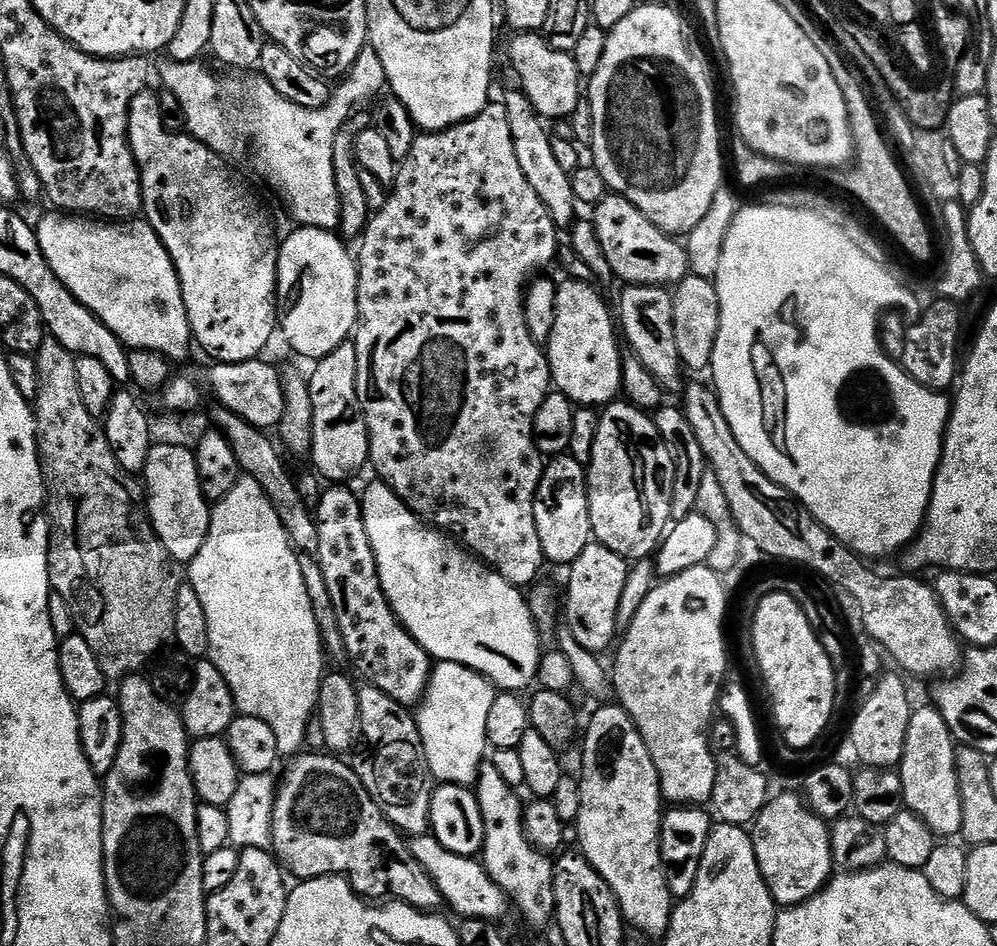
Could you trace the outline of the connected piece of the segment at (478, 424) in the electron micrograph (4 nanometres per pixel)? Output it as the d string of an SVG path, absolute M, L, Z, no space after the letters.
M489 102L474 118L470 118L461 124L455 124L453 128L447 128L441 132L424 132L417 135L414 146L410 146L410 154L399 165L396 173L396 183L391 185L390 195L387 197L385 205L380 211L368 221L367 228L364 229L362 239L359 241L360 252L358 251L358 314L360 319L356 325L354 341L357 350L357 392L361 402L361 410L365 414L366 426L369 430L369 454L371 467L376 467L376 472L383 483L398 494L398 498L410 509L416 516L426 524L432 525L433 528L440 529L441 532L455 538L463 547L467 548L473 556L484 561L488 567L493 568L506 582L517 586L532 586L537 583L540 571L546 567L542 542L538 538L538 526L534 522L534 506L536 505L536 491L540 485L540 479L544 476L545 457L541 456L536 443L532 427L534 418L538 414L538 406L548 396L550 389L553 387L552 371L548 365L548 358L545 349L530 338L530 330L526 326L526 314L524 313L524 293L530 281L537 275L539 268L548 268L552 264L552 259L556 256L556 235L558 229L554 218L550 218L550 210L546 210L546 202L534 194L530 182L526 182L526 174L522 174L522 166L518 166L518 154L514 154L514 138L510 134L510 121L506 118L506 106L502 102Z

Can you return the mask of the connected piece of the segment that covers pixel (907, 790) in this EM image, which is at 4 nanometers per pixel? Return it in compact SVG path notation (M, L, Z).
M934 706L917 707L913 711L906 732L905 752L898 765L904 791L903 807L909 812L918 814L930 826L937 838L956 838L960 836L962 826L962 798L958 794L958 778L956 777L957 743L952 738L950 726L946 726L946 718Z

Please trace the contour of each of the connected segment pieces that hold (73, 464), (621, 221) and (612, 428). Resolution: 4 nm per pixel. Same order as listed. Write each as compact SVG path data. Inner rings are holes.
M45 338L42 346L36 351L40 389L34 401L36 413L36 445L40 451L40 468L44 471L44 483L46 485L46 511L50 517L50 547L48 550L48 583L51 591L57 592L65 599L66 606L73 616L75 631L86 643L90 650L94 650L94 658L98 658L98 666L102 666L102 674L113 682L119 682L126 676L141 671L144 663L147 665L153 658L159 657L165 651L164 644L171 645L175 634L175 602L178 598L179 588L186 582L185 565L179 564L171 554L162 546L158 534L152 525L152 519L148 516L146 492L141 481L135 475L129 474L118 466L118 458L114 458L114 450L110 450L110 442L106 438L101 421L86 410L82 402L81 391L78 390L78 377L75 369L77 357L66 346L62 346L56 340Z
M609 194L604 201L595 205L591 213L592 225L598 230L598 240L602 242L602 250L606 254L606 262L610 262L610 270L618 281L629 284L658 284L675 286L689 275L688 251L679 239L658 230L634 202L625 196Z
M613 402L599 417L592 460L586 465L588 509L595 543L605 544L629 562L649 559L673 523L672 455L655 419L645 409Z

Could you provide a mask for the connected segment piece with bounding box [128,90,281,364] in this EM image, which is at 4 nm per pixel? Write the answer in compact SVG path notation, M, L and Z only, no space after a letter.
M145 90L132 100L130 114L128 115L128 145L136 158L136 165L140 167L140 185L144 191L143 215L148 225L158 234L158 238L166 246L170 258L176 267L176 273L180 279L182 298L186 306L188 321L192 327L192 339L198 345L201 344L213 357L213 361L221 364L237 364L247 360L257 359L260 351L272 340L272 335L278 332L278 305L276 302L276 275L278 274L278 254L280 253L281 241L276 240L276 228L264 209L264 204L252 193L252 188L235 172L228 168L229 161L218 152L210 151L205 144L198 142L193 136L168 132L162 122L162 110L160 109L160 97L152 90Z

